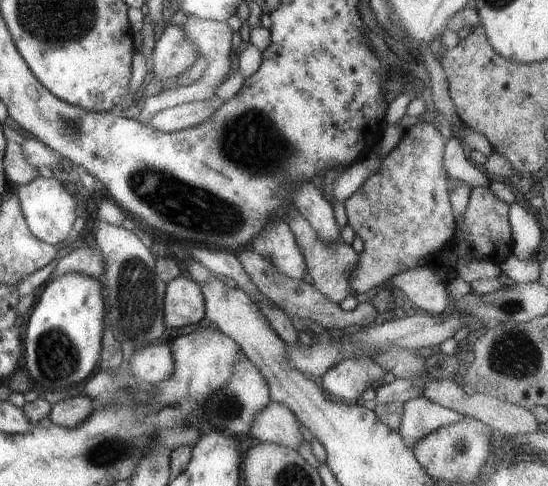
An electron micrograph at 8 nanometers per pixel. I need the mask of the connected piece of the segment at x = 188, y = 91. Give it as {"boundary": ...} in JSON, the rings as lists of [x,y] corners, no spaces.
{"boundary":[[[190,16],[188,19],[183,19],[182,26],[185,29],[186,35],[193,41],[195,48],[201,57],[204,55],[207,59],[206,69],[202,76],[194,83],[188,86],[176,86],[161,91],[145,101],[141,102],[142,109],[138,121],[145,126],[149,125],[151,117],[164,108],[169,108],[178,104],[185,104],[186,102],[207,100],[215,97],[214,88],[228,77],[230,71],[230,52],[232,51],[232,32],[233,29],[227,22],[219,22],[218,20],[207,20],[196,16]]]}

